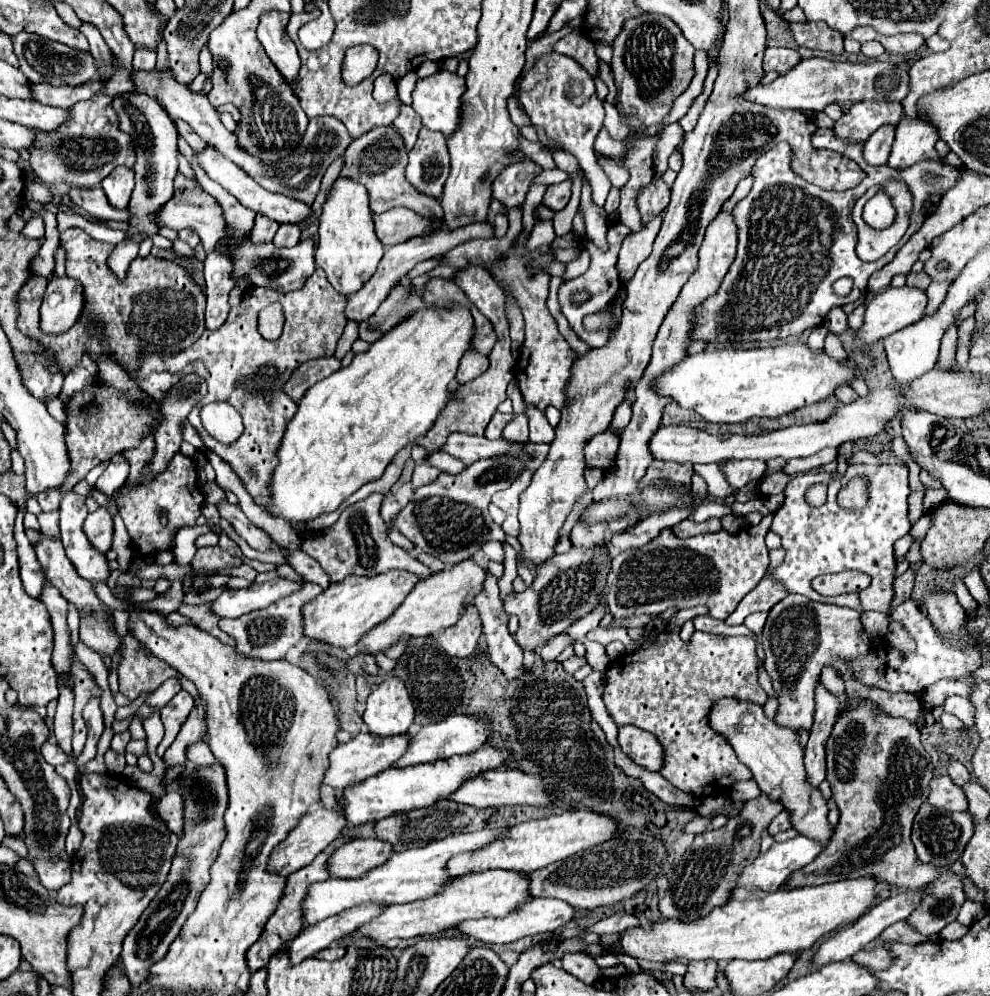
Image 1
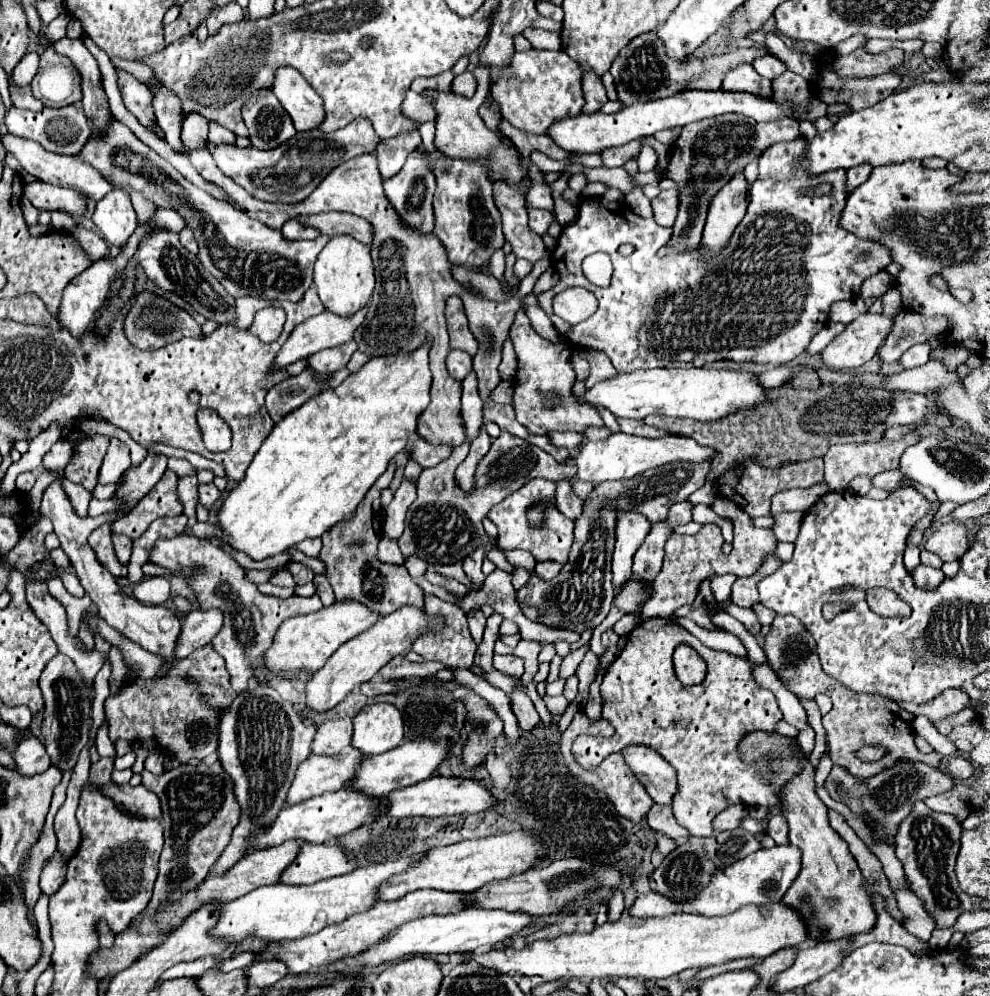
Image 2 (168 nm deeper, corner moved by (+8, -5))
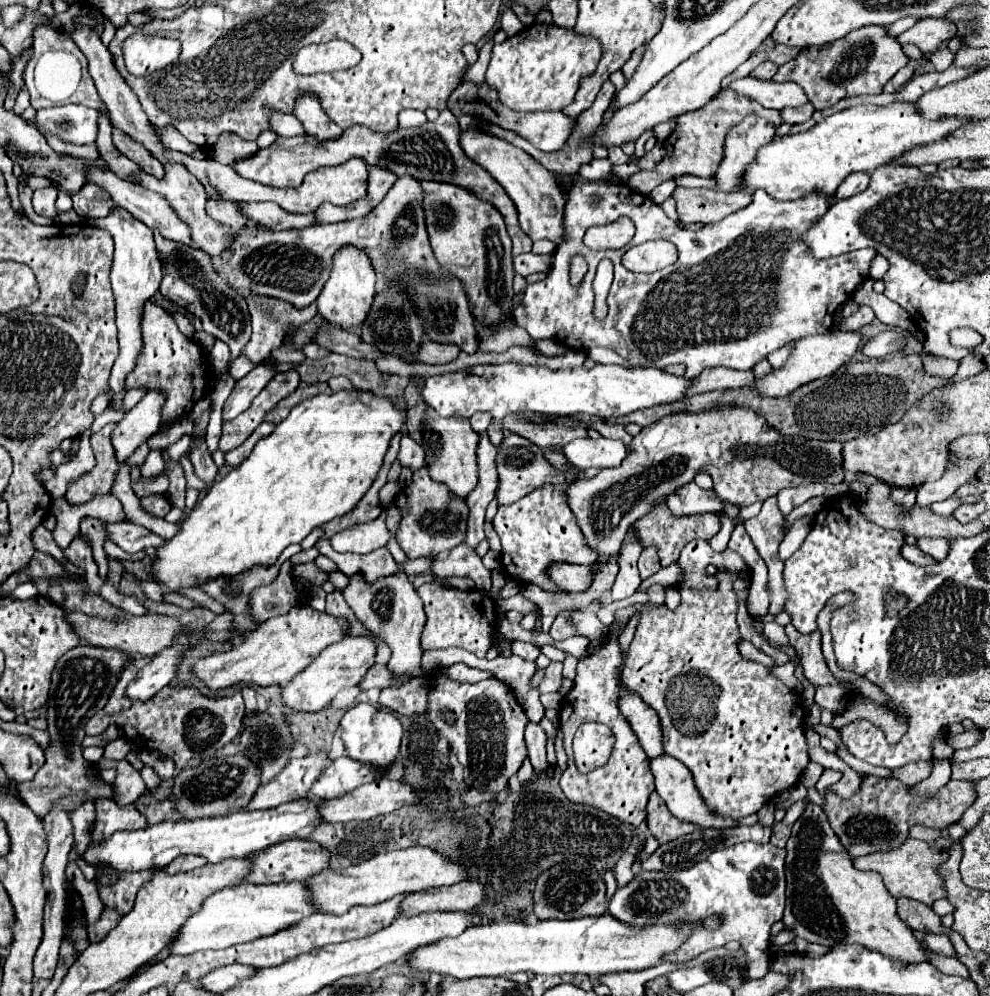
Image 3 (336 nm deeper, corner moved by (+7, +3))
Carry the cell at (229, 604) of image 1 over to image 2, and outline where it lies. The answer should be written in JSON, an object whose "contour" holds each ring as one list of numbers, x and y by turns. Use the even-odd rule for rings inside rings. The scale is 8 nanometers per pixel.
{"contour":[[196,609,190,611,188,617,182,623,182,633,178,639,178,647,176,647,176,655,170,657,168,661,174,663,186,655,190,655,196,647,206,645,212,641,212,637,216,635,216,631,222,629,222,621,224,621,224,611,222,609]]}

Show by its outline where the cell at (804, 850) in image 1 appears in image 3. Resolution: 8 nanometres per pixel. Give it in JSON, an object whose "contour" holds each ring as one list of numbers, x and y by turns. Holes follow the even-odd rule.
{"contour":[[737,843,713,851,707,859,689,869,663,873,643,871,625,887,619,887,609,901,609,913,635,929,653,925,691,925,691,937,681,947,663,959,669,963,687,963,713,947,723,947,729,941,739,941,747,951,749,979,767,975,765,959,769,959,769,929,781,921,785,907,785,849,771,843],[711,915,719,917,719,927,709,929,703,921]]}

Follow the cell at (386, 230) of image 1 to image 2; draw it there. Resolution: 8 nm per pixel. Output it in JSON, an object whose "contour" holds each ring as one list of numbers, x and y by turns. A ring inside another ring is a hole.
{"contour":[[328,211,318,215,298,215,296,217,304,227,312,227,320,231,322,235,334,235,334,233,348,233,356,239,362,239,362,243,372,243,374,227,366,219,360,219,352,213,340,213,340,211]]}

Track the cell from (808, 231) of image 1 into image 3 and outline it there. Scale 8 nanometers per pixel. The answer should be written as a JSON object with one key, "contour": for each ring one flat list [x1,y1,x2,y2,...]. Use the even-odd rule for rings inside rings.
{"contour":[[573,181,569,189,569,203,565,211,565,243,555,249,555,263,547,273,545,281,527,285,523,307,515,307,513,315,519,327,527,329,533,339,553,339,567,347,591,349,591,347,611,347,623,359,627,359,633,367,655,367,665,369,667,365,685,365,685,379,699,375,705,367,731,367,731,369,751,369,757,361,765,359,771,351,781,349,783,345,799,339,801,335,817,335,831,331,831,319,845,301,849,301,853,291,869,279,869,263,877,255,869,249,859,249,847,255,829,257,829,259,813,259,809,249,801,241,801,233,813,225,813,221,825,215,829,199,823,195,809,195,799,201,777,203,765,195,765,191,755,191,753,203,745,211,737,211,725,217,721,223,705,225,699,231,681,229,673,219,665,215,665,211,655,205,649,197,635,193,627,185,615,183,591,183,591,181],[593,195,599,195,599,205,593,205],[631,217,637,233,629,245,617,251,593,251,585,247,583,235,591,225,603,225,603,219,619,219],[649,239,667,239,677,245,679,259,669,269,647,273,633,273,621,265,621,257,633,245,645,243],[581,253,589,263,589,271,581,283,581,287,571,287,569,283,569,259],[601,259,611,259,615,267,615,279,611,285,611,293,607,297,607,317,597,321,593,317,593,277]]}

